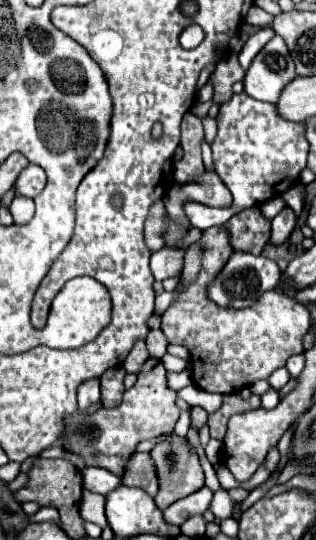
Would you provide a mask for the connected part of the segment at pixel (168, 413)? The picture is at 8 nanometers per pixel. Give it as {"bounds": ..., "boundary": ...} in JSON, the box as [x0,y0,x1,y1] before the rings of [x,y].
{"bounds":[59,357,181,477],"boundary":[[[151,357],[141,367],[135,385],[123,393],[123,401],[115,409],[99,409],[91,415],[79,409],[73,417],[65,417],[65,433],[59,437],[59,445],[67,453],[83,457],[85,467],[101,467],[123,477],[125,461],[129,461],[141,441],[173,433],[181,413],[175,401],[177,393],[167,385],[167,369],[159,359]]]}

